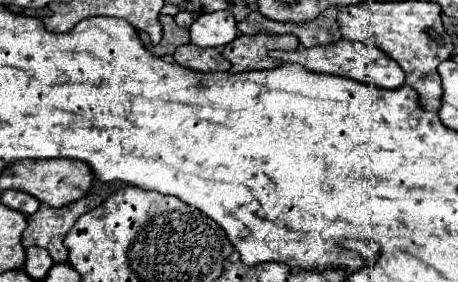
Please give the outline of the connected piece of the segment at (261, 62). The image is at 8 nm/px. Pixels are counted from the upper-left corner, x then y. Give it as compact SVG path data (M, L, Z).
M241 34L223 48L223 56L231 62L231 72L267 70L267 68L279 66L279 62L271 60L271 56L269 56L271 50L295 50L297 46L299 46L299 40L295 36Z

